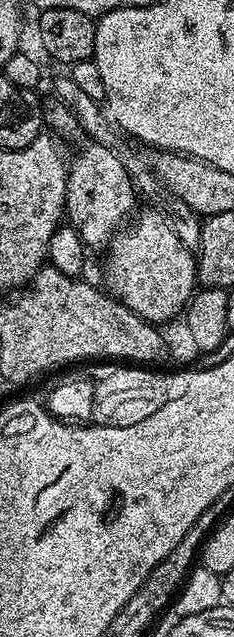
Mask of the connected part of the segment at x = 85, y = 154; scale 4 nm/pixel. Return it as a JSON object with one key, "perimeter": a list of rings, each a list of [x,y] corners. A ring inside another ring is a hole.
{"perimeter":[[[95,142],[87,145],[68,164],[65,215],[68,217],[69,227],[78,231],[87,249],[94,250],[101,244],[102,247],[109,245],[115,233],[131,219],[135,211],[136,191],[128,171],[124,170],[111,149]]]}

